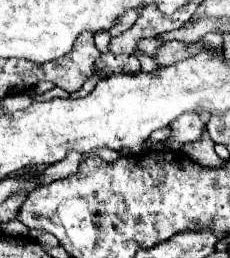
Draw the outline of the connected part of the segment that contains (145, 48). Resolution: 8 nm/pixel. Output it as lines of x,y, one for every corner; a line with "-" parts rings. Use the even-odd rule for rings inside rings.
156,36
156,38
144,38
144,40
138,42
134,56
146,54
146,56
150,56
150,58
156,58
156,52
158,52
158,48
160,48
162,44
164,44
164,42
162,42
160,36

